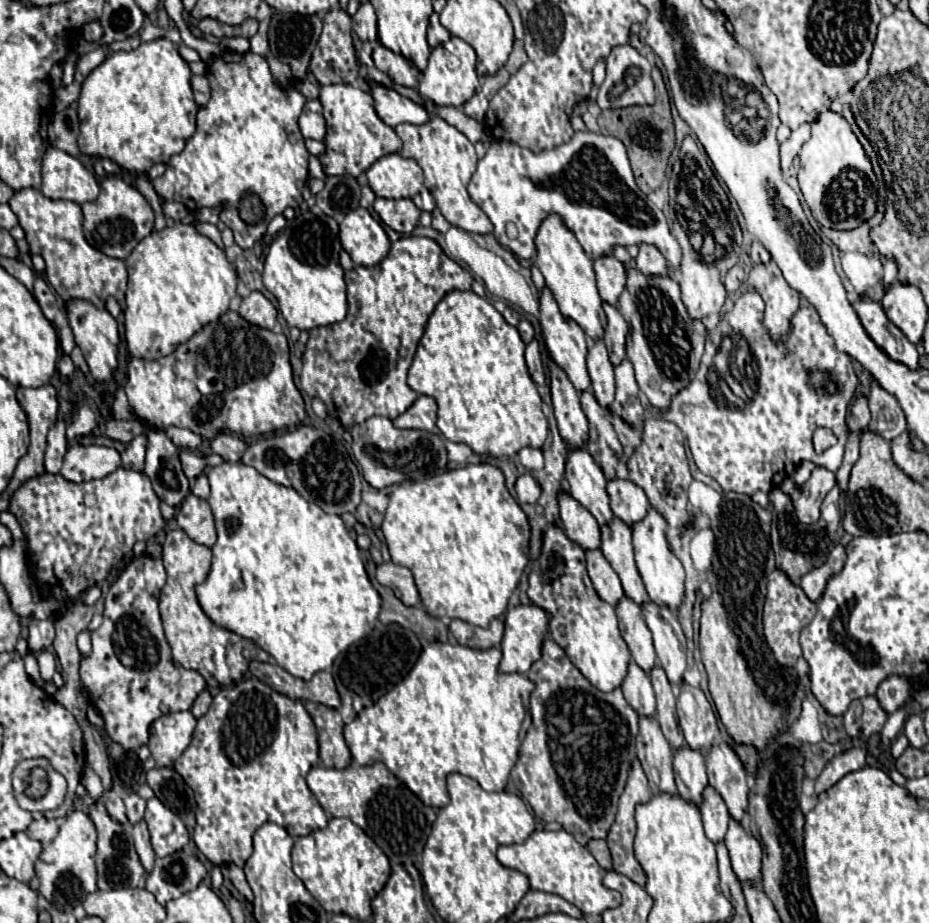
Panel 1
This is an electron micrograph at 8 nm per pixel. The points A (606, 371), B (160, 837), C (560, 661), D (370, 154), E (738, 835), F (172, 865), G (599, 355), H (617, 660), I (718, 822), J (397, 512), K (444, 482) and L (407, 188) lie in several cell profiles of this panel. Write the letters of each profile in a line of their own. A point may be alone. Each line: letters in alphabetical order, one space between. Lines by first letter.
A G
B
C
D
E
F
H
I
J K
L

